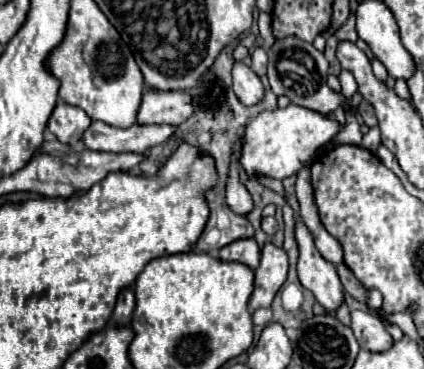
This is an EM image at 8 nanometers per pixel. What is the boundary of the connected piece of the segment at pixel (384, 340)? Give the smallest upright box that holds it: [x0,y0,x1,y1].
[351,310,393,352]

